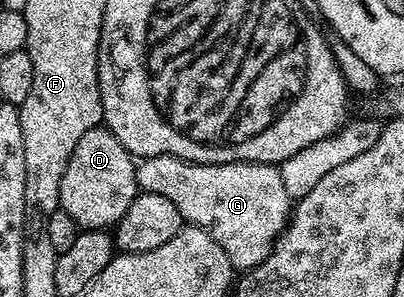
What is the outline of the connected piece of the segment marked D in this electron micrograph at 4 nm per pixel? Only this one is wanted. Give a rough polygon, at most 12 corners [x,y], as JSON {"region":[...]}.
{"region":[[112,131],[84,132],[58,205],[82,230],[118,225],[140,193]]}

